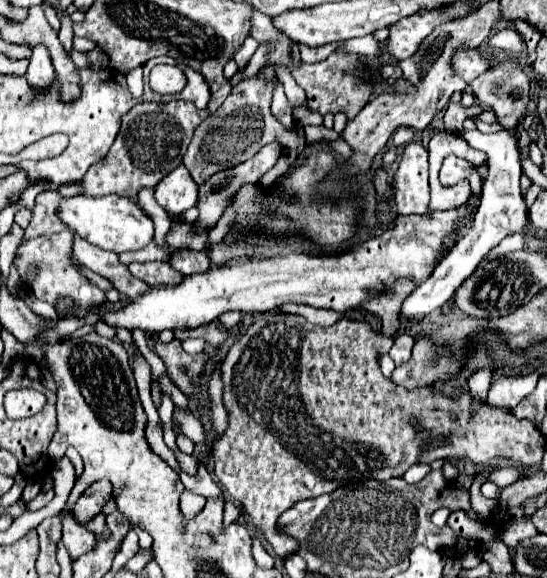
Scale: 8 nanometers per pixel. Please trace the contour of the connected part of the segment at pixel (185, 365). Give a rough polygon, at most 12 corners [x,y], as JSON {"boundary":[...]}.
{"boundary":[[158,340],[170,380],[192,394],[190,378],[200,376],[208,358],[186,354],[180,340]]}

